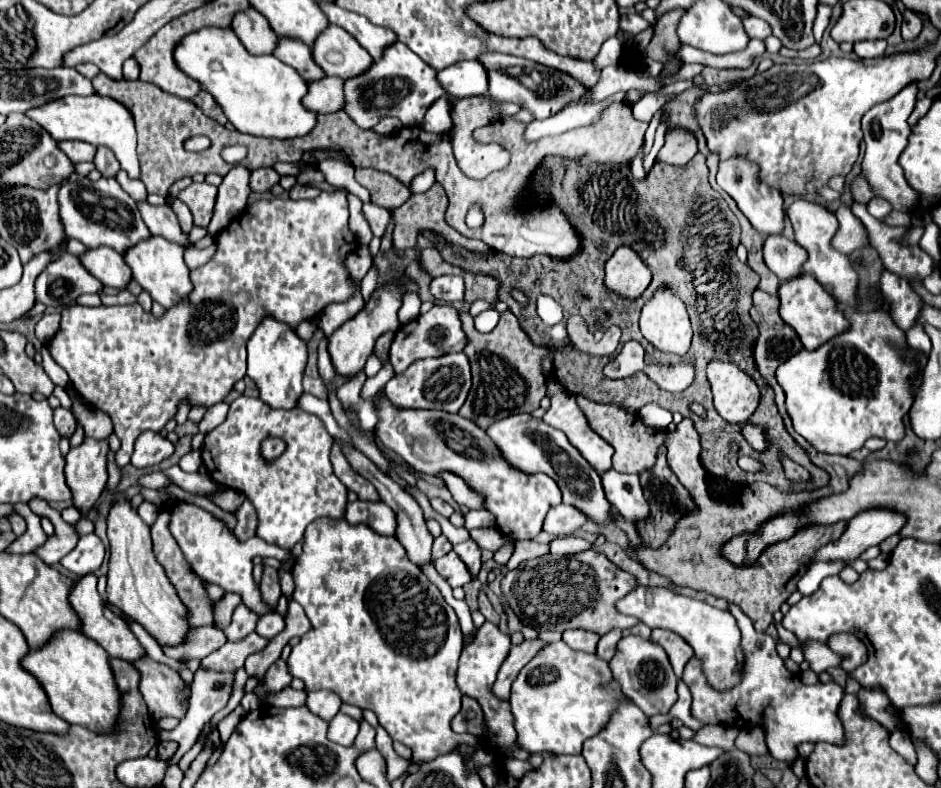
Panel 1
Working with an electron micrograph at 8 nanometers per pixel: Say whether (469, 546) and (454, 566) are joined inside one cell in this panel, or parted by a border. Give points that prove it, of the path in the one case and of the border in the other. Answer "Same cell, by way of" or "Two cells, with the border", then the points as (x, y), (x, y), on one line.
Two cells, with the border (453, 550), (460, 556), (460, 559), (464, 561), (464, 563), (468, 566), (468, 569), (472, 572), (472, 575), (476, 578)

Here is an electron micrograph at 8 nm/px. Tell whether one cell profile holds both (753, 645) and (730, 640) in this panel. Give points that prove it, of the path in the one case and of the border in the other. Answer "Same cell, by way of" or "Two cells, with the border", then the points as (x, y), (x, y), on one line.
Two cells, with the border (738, 683), (741, 681), (744, 670), (745, 653), (741, 646), (740, 628), (737, 626), (736, 619), (734, 619), (734, 616), (729, 611)

